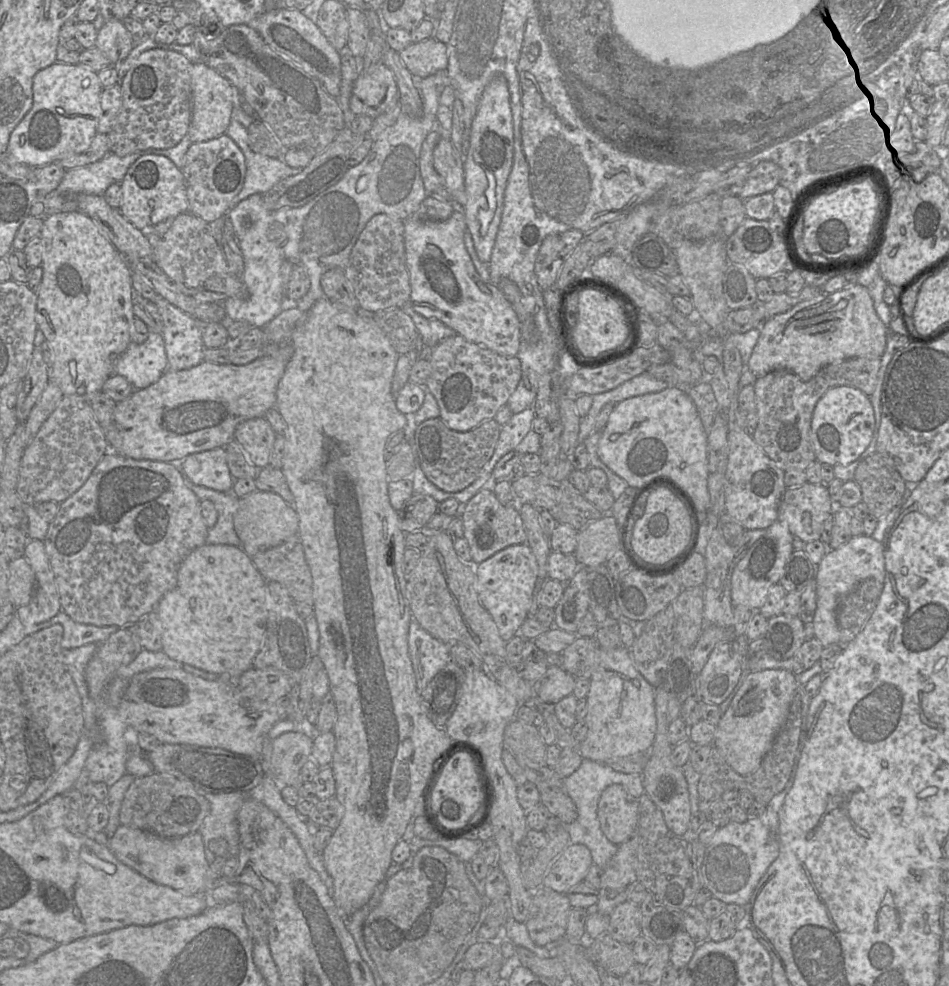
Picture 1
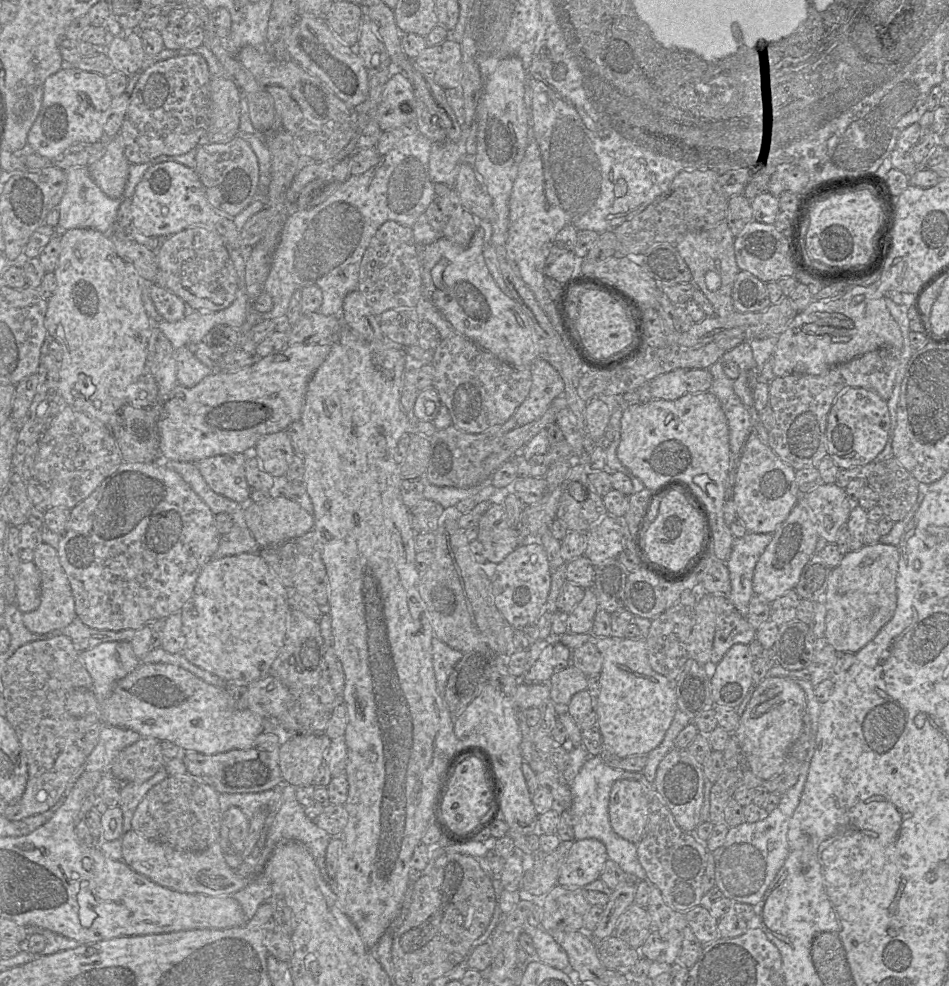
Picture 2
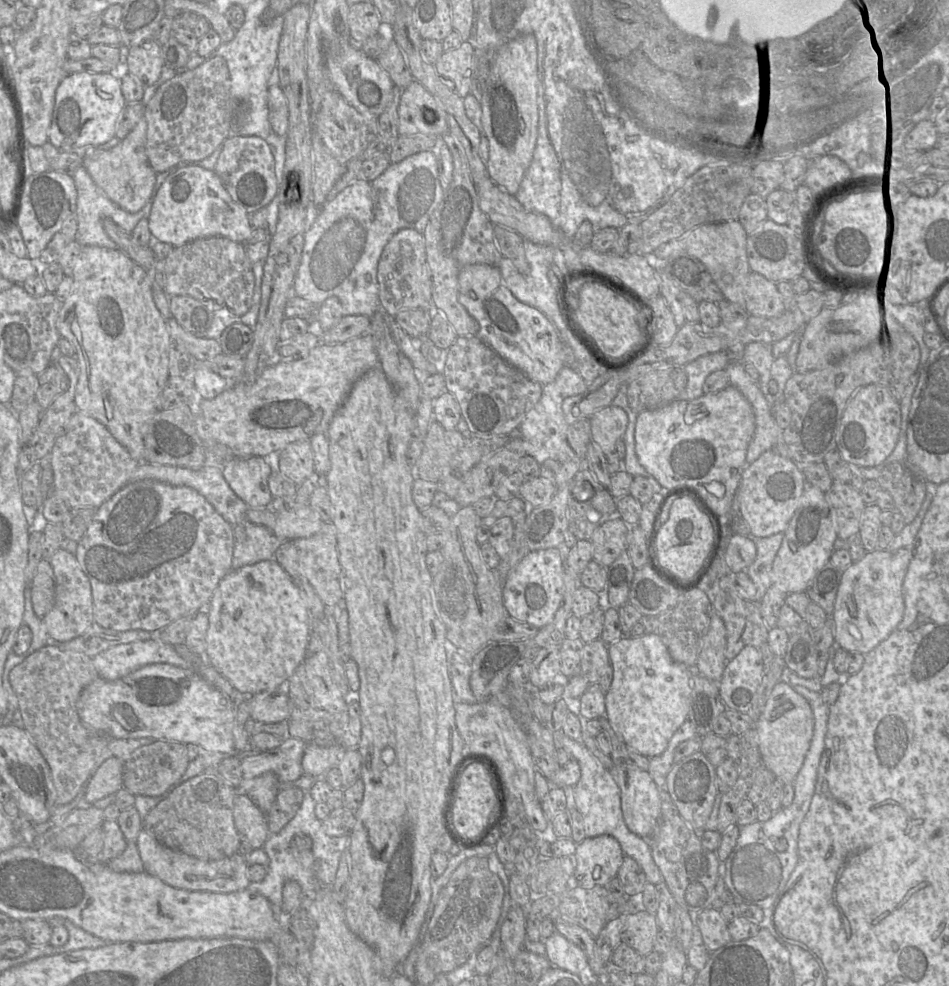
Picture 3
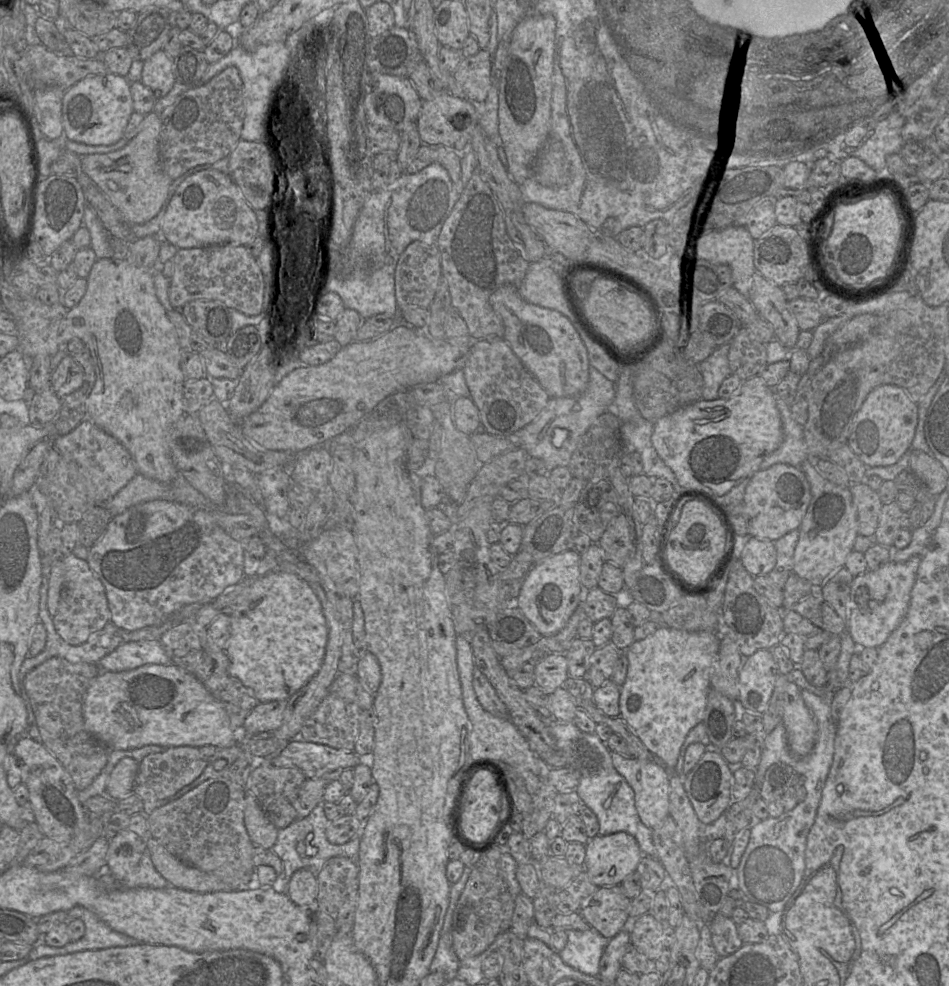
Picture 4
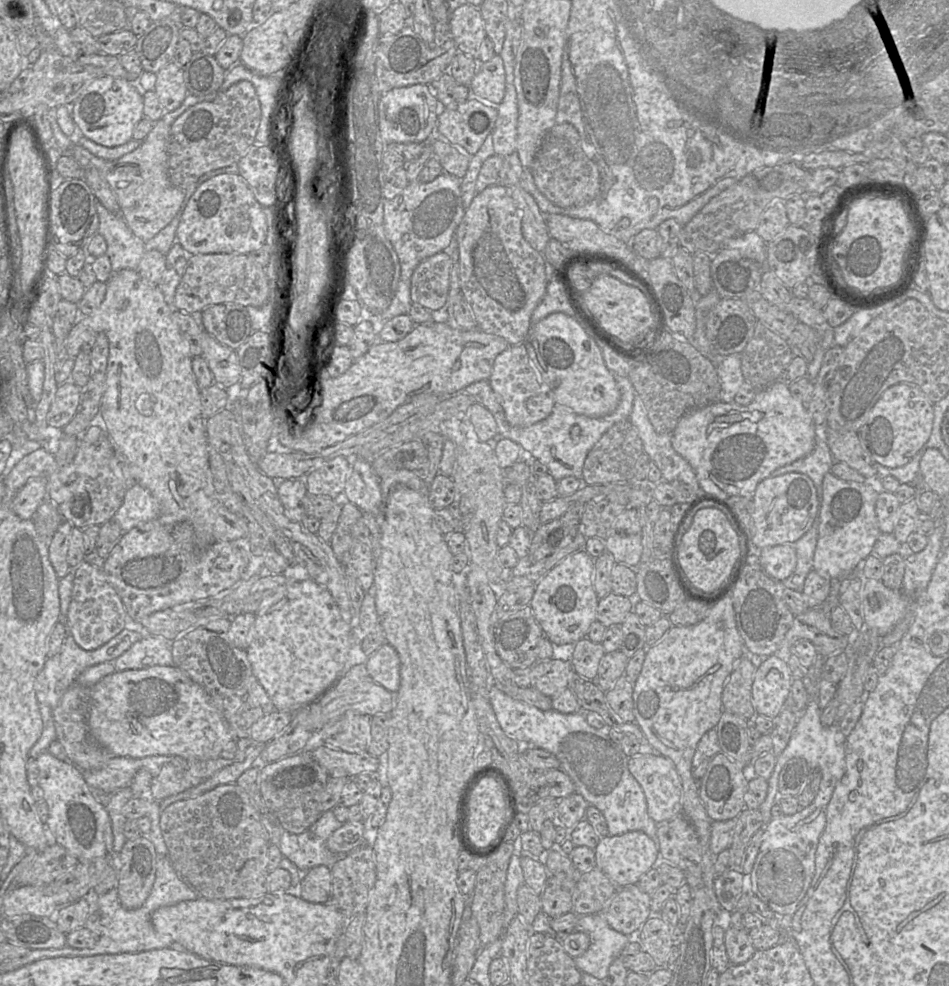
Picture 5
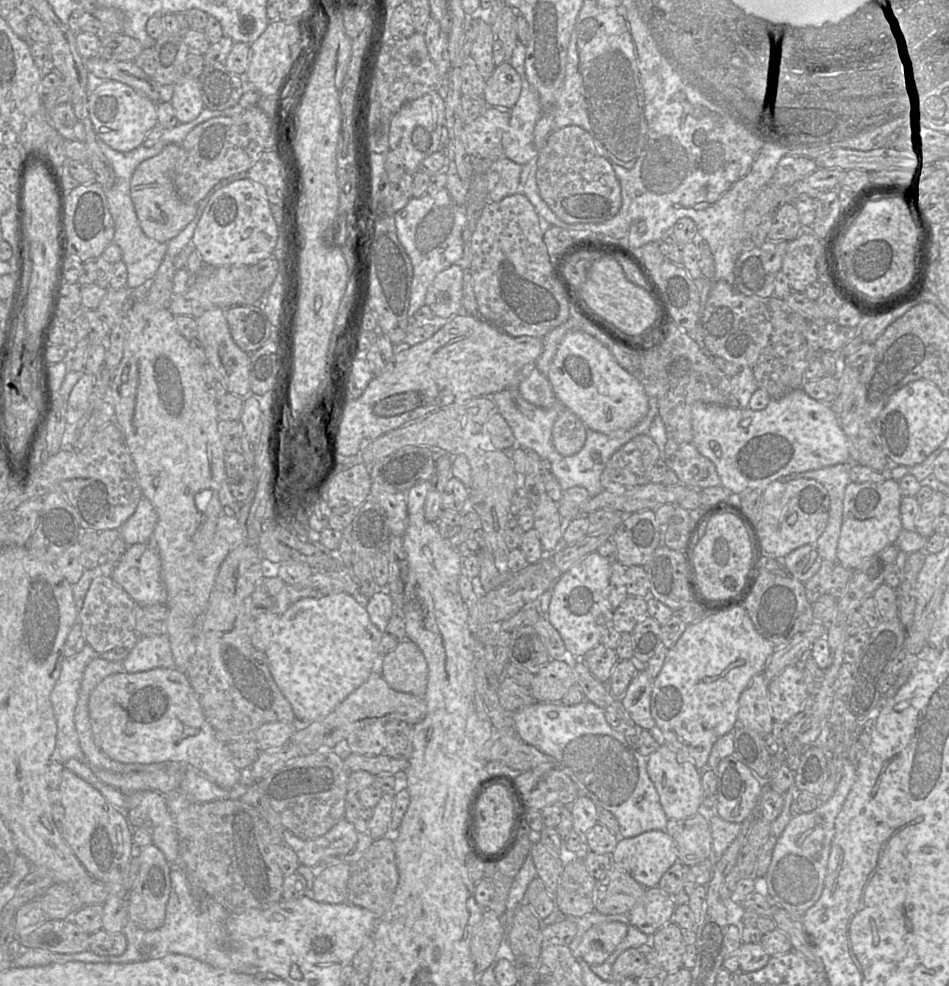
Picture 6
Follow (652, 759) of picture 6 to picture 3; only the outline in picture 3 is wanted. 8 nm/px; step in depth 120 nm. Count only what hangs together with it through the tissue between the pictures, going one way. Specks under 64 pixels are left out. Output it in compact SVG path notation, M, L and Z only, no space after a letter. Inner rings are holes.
M582 719L581 742L585 747L611 772L621 793L621 809L628 829L639 837L649 839L653 836L661 818L661 799L659 788L647 770L637 767L616 765L609 755L603 753L597 746L595 738L587 731L587 721Z

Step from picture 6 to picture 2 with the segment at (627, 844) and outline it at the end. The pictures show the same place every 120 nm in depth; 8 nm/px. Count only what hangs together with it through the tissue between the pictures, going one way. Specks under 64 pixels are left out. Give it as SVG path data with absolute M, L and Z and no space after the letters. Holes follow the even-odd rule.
M597 839L574 840L561 867L558 885L582 888L600 878L608 860L605 845Z

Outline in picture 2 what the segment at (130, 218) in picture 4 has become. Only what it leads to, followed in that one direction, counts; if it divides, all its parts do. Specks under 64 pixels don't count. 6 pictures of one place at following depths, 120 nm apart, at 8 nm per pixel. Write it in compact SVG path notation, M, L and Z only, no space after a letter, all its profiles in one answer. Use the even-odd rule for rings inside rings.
M120 135L106 141L103 156L88 166L97 186L110 198L121 200L127 183L131 163L124 154Z

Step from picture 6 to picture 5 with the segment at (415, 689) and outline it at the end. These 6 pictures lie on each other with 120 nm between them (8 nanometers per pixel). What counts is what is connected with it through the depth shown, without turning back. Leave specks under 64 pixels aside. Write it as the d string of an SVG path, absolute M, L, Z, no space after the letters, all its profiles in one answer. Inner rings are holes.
M386 643L365 662L372 679L386 690L396 693L400 686L400 658L396 649Z

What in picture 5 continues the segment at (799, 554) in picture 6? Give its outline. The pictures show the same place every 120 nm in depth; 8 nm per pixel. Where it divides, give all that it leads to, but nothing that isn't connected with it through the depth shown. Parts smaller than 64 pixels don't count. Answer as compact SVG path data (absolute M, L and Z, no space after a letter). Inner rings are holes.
M794 543L776 545L756 549L754 544L751 547L751 554L757 552L759 562L764 571L772 578L783 581L795 570L797 554Z

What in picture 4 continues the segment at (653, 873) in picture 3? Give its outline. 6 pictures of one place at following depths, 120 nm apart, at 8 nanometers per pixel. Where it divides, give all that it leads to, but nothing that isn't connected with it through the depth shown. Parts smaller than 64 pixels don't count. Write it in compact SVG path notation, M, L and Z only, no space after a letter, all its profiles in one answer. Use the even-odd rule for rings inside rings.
M546 722L557 749L567 754L566 767L575 768L580 774L580 781L575 791L581 802L596 814L599 822L599 835L627 832L637 840L645 857L656 858L652 829L642 823L635 807L634 791L614 768L611 751L606 743L595 733L582 732L573 722Z

